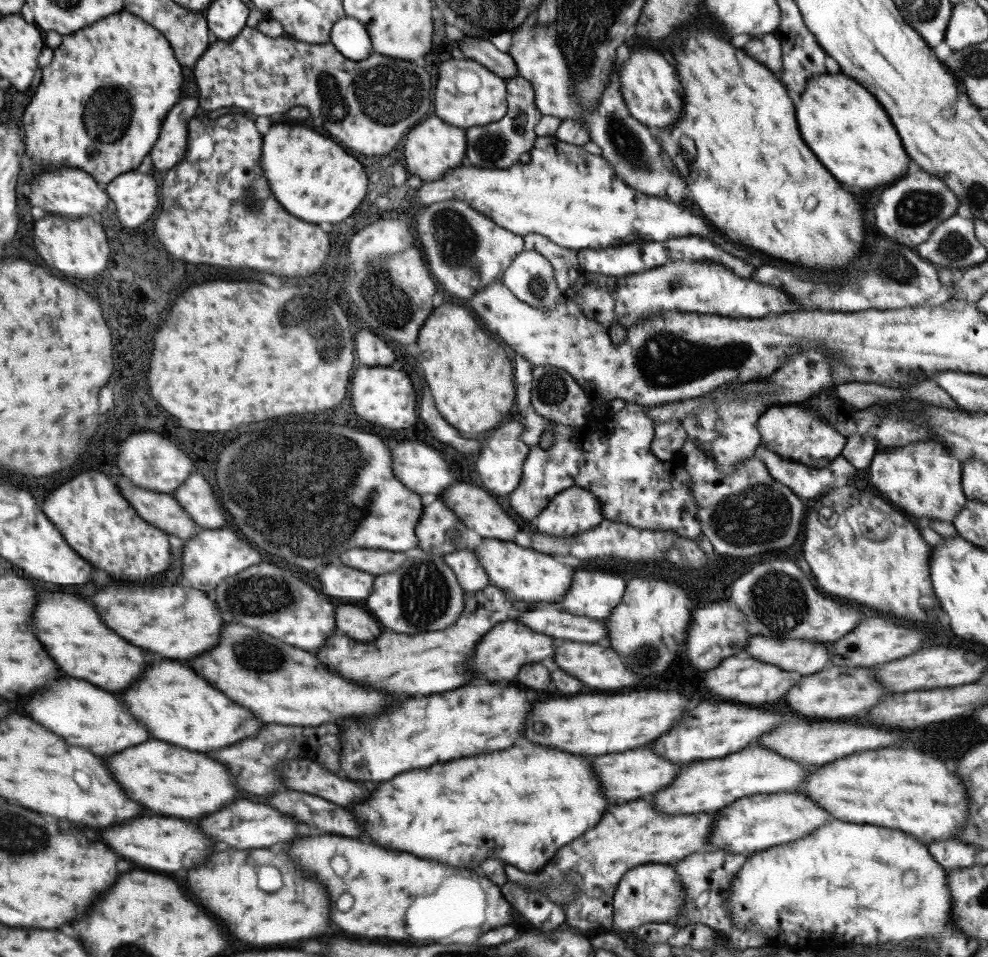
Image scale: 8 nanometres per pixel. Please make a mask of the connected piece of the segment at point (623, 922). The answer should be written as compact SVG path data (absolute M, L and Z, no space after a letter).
M671 864L635 866L623 873L612 894L612 924L619 932L629 932L649 922L672 924L677 917L684 920L683 897L682 884Z

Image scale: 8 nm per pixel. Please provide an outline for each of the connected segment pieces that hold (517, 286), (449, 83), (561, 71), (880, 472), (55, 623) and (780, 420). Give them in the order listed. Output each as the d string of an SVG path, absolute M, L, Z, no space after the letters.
M533 250L519 252L499 281L515 298L533 308L555 308L563 295L557 288L549 261Z
M459 58L447 60L437 70L433 92L433 114L444 123L465 130L470 126L483 126L499 120L506 111L504 79L477 64L474 60Z
M555 23L539 26L519 26L510 30L510 45L507 54L514 60L518 74L531 83L534 90L536 109L543 116L555 116L559 120L576 118L582 108L574 95L572 74L563 58L561 49L556 45Z
M934 439L880 448L872 456L868 468L869 482L881 492L881 498L889 500L889 504L909 514L914 521L927 518L952 523L966 503L960 481L961 464L950 455L948 448Z
M39 594L35 612L31 616L35 638L43 644L45 652L57 662L57 666L73 678L85 680L109 692L121 692L145 668L145 652L121 640L115 632L101 624L93 606L75 600L69 594Z
M797 404L769 406L758 416L756 430L767 450L772 450L785 460L816 468L827 466L829 460L839 456L846 441L822 416Z

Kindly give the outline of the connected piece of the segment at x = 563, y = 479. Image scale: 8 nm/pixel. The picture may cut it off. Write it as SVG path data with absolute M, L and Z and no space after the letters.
M625 403L623 409L615 413L608 413L609 423L605 430L592 433L585 425L579 427L565 424L552 424L550 435L545 442L528 447L522 473L518 485L507 496L509 508L521 520L531 522L547 503L566 488L578 486L586 488L600 504L603 519L628 524L638 529L670 530L679 537L695 539L701 535L699 521L696 517L695 501L688 489L688 474L684 469L683 459L674 455L667 461L657 460L650 451L650 444L654 435L654 423L646 415L646 407L635 403Z

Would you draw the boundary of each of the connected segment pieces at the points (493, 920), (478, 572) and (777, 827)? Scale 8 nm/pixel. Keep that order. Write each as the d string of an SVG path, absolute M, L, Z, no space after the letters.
M489 879L483 880L483 889L485 891L485 918L479 924L479 934L506 925L511 920L512 909L507 900L502 897L498 886Z
M463 548L450 552L447 556L441 556L466 594L473 594L489 584L488 576L473 552L474 549Z
M797 792L751 795L749 798L743 797L734 800L733 803L729 803L727 806L711 813L714 813L714 821L710 824L709 845L715 847L713 850L725 851L731 854L753 854L768 850L779 844L791 843L833 819L814 800Z

